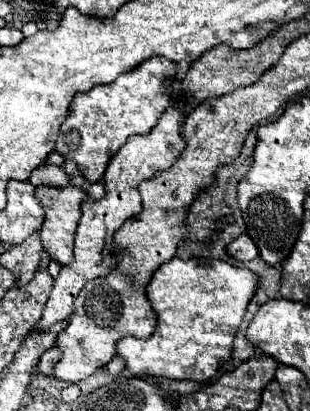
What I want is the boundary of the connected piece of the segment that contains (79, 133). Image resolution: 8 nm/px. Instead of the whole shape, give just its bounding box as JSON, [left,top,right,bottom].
[55,56,177,184]

